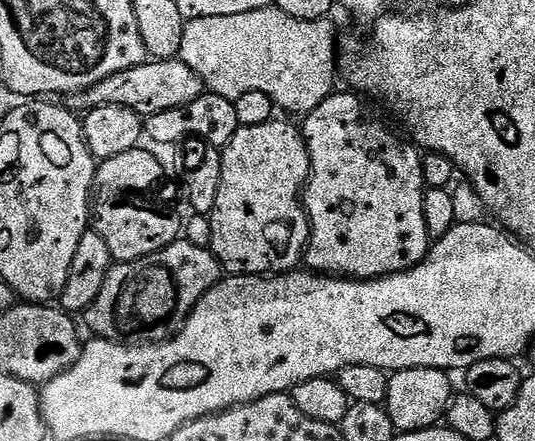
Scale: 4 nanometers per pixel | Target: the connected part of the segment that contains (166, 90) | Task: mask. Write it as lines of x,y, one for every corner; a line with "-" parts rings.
178,57
169,60
156,58
143,62
140,66
125,68
125,72
105,76
105,80
93,84
88,90
70,95
69,106
75,112
86,112
102,106
120,106
150,116
157,112
169,112
169,108
193,104
193,100
200,98
204,92
201,76
197,76
197,72
189,68
189,64
185,64

